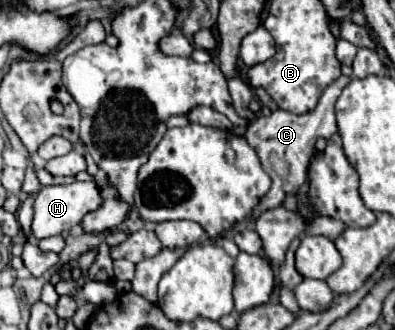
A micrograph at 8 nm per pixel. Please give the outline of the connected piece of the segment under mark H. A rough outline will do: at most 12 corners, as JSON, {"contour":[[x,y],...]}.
{"contour":[[44,186],[34,238],[68,232],[102,204],[98,186]]}

